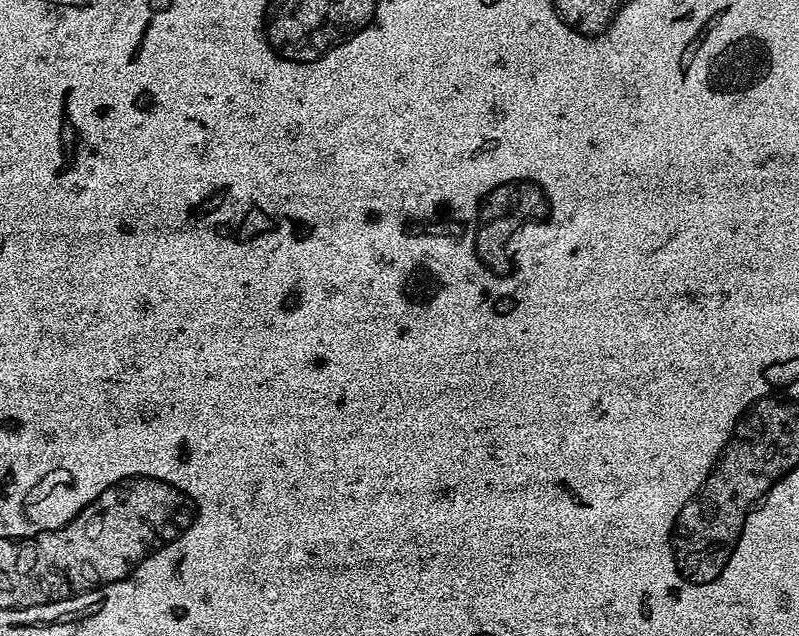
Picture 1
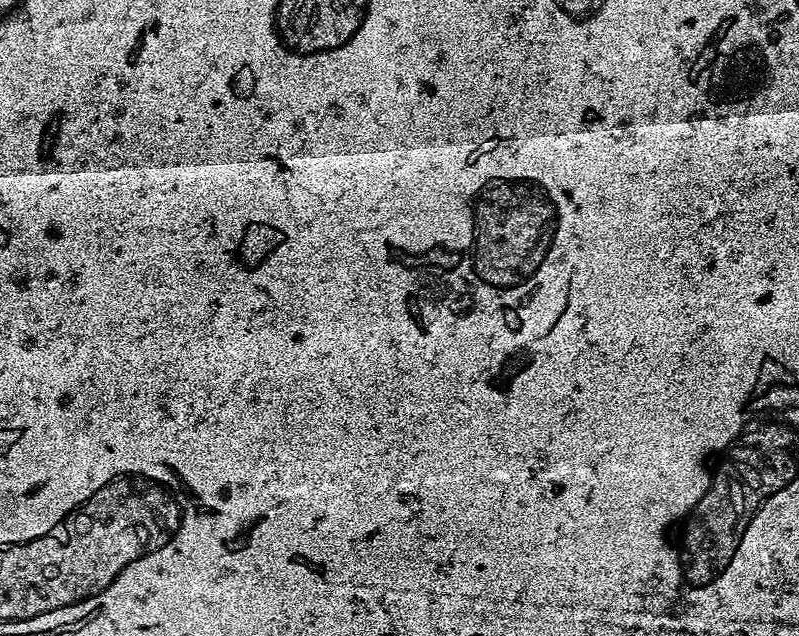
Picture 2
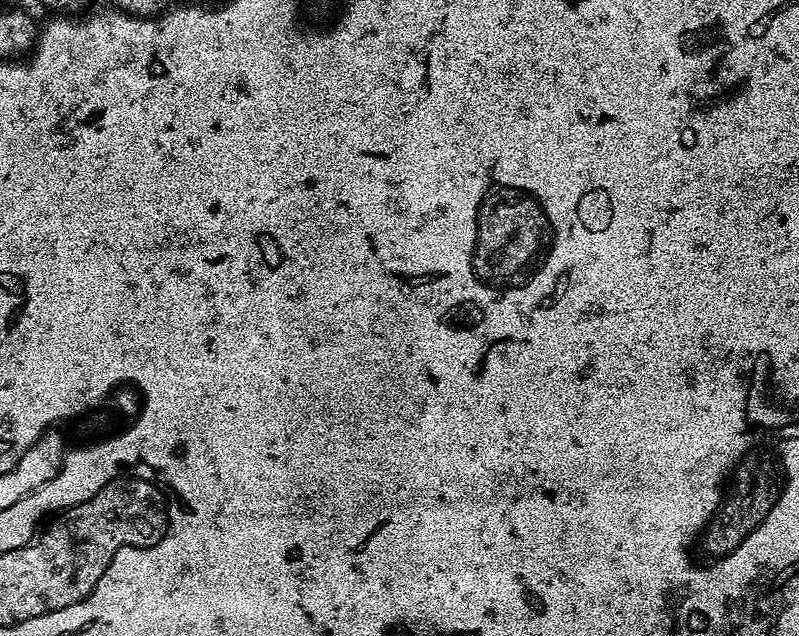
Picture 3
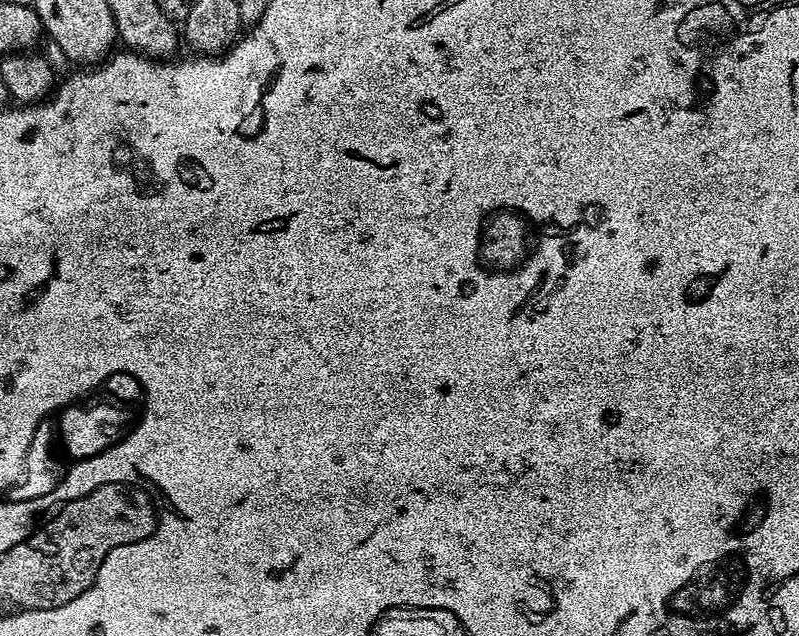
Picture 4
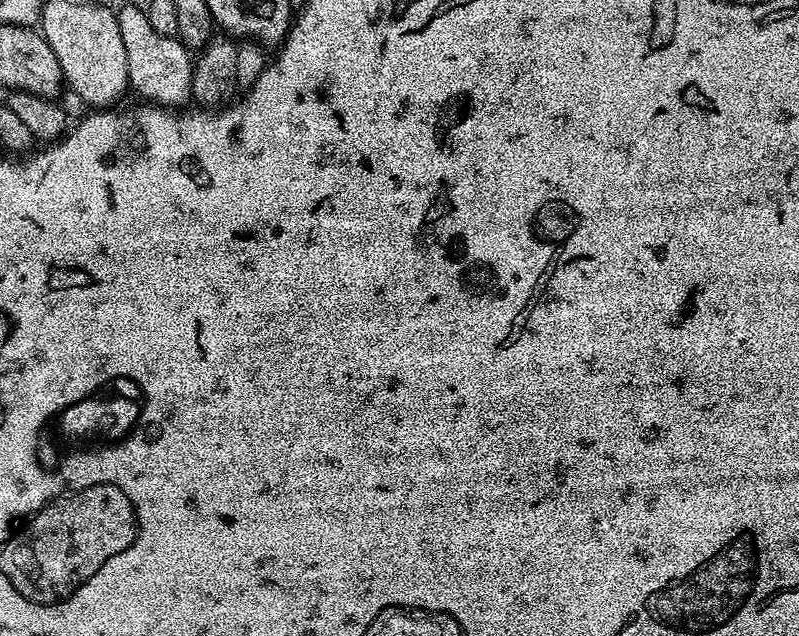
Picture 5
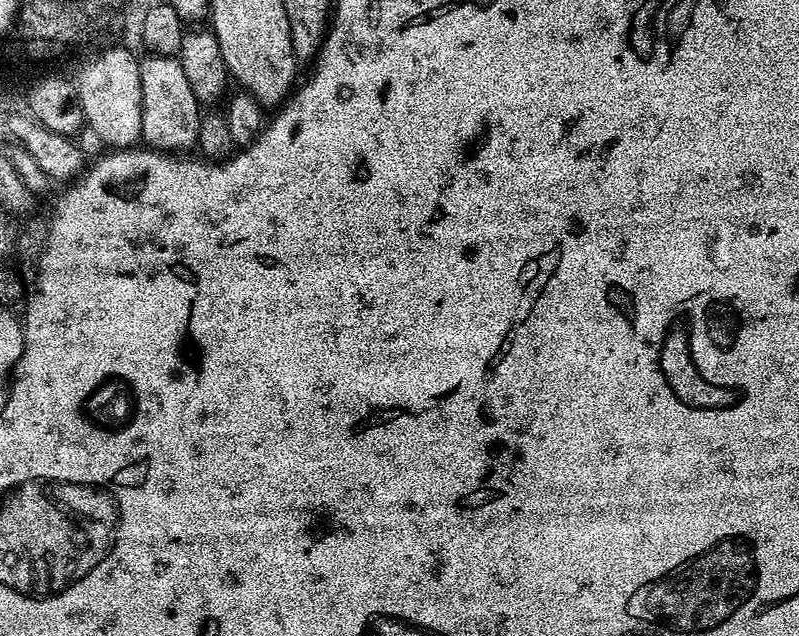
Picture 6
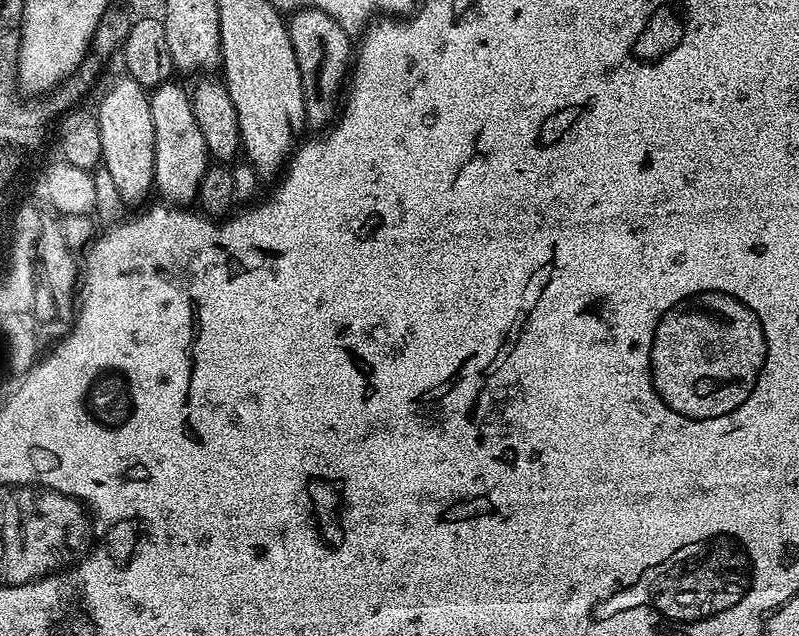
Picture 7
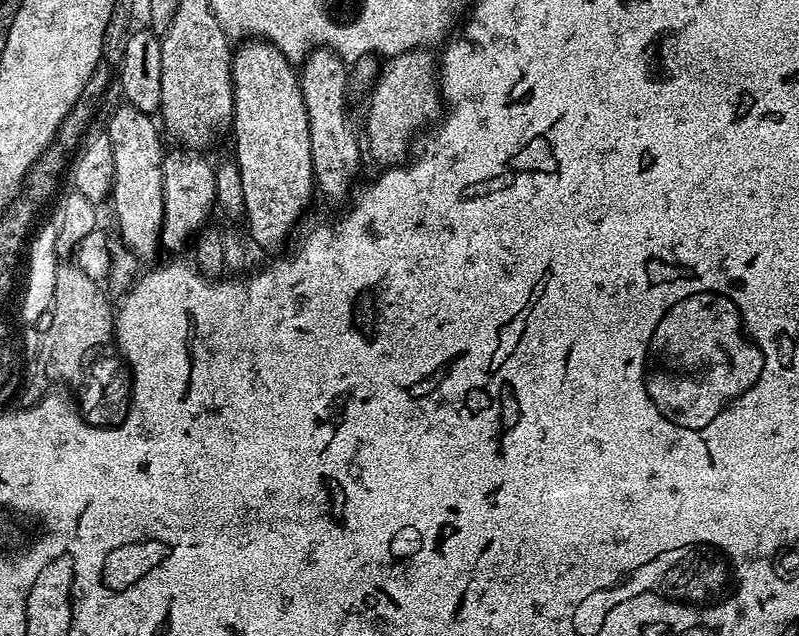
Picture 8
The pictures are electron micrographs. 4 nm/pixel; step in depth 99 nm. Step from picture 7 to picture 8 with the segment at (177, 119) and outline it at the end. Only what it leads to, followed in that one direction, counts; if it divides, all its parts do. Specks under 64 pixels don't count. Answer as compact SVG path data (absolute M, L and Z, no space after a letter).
M176 150L180 152L172 152L169 151L167 155L165 155L164 158L164 165L162 166L162 202L164 203L164 222L162 224L162 230L160 231L160 242L161 245L165 249L169 248L169 253L172 254L180 254L183 252L180 252L183 250L184 247L191 245L193 243L194 237L199 233L200 229L205 227L209 223L208 215L211 214L211 212L214 212L214 209L216 208L216 170L215 167L210 163L207 164L206 161L203 160L201 153L196 150Z

